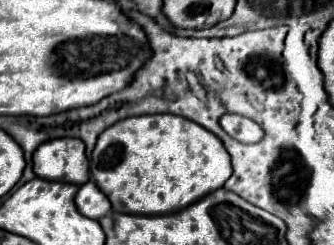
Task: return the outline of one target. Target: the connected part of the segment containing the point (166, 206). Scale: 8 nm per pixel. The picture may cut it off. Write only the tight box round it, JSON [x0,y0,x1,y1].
[90,115,232,215]

